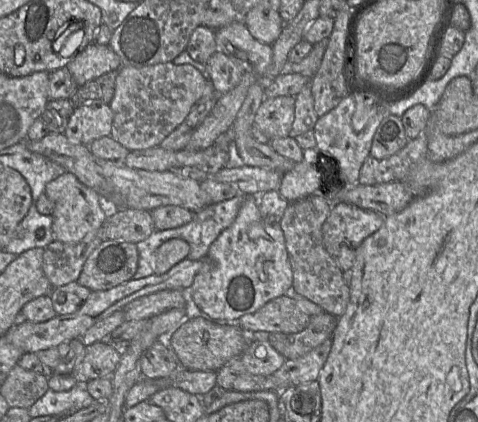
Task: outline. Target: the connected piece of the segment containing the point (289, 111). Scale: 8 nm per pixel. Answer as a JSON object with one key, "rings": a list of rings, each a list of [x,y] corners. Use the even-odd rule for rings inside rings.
{"rings":[[[265,97],[255,115],[255,125],[271,140],[290,135],[295,118],[295,97]]]}

